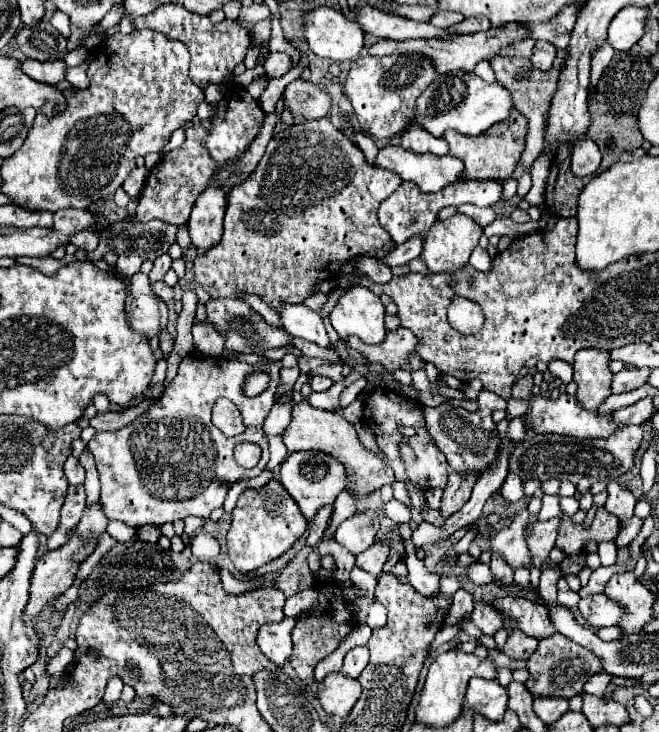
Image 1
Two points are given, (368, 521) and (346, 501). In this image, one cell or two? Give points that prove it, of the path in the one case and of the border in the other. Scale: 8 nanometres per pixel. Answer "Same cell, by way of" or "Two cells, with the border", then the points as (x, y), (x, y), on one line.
Two cells, with the border (334, 538), (336, 529), (338, 529), (338, 527), (346, 519), (349, 519), (352, 515), (355, 515), (358, 512)

